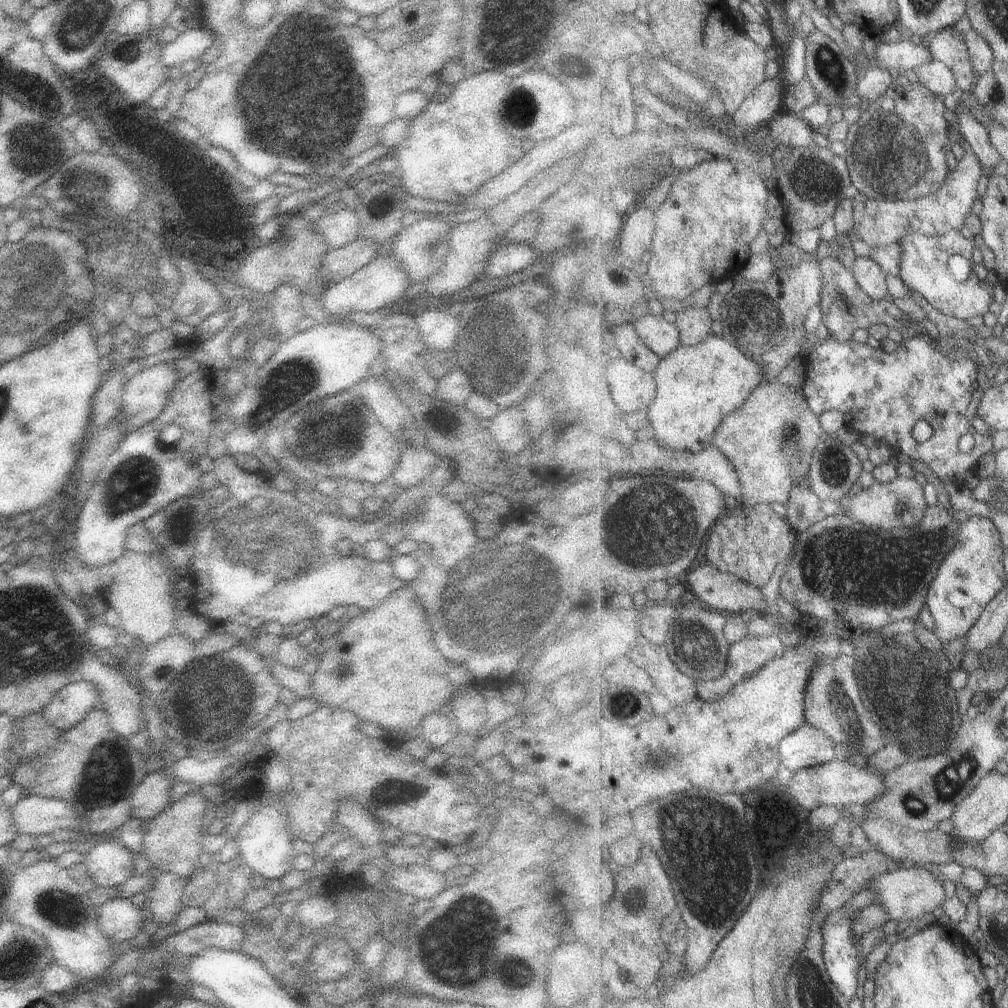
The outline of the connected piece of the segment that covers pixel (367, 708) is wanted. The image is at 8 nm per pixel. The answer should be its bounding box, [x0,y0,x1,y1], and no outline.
[308,588,454,734]

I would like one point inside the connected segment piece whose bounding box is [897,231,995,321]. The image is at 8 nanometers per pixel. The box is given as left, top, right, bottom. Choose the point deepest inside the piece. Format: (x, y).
(924, 270)

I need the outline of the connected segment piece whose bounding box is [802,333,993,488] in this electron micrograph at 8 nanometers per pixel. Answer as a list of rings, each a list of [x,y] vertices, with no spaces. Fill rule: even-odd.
[[[921,333],[911,338],[902,339],[895,354],[885,352],[880,347],[873,348],[867,343],[857,341],[838,341],[830,335],[820,342],[812,342],[804,353],[806,360],[806,381],[802,388],[811,410],[821,416],[831,409],[839,409],[847,415],[847,424],[851,424],[854,430],[863,430],[865,426],[873,426],[871,420],[875,420],[875,428],[867,428],[869,436],[879,439],[879,444],[888,444],[906,454],[910,459],[918,460],[929,466],[944,482],[951,482],[960,488],[964,488],[965,478],[969,472],[976,470],[977,463],[981,457],[991,451],[993,440],[987,436],[983,439],[983,445],[974,447],[968,453],[959,450],[959,440],[975,432],[975,428],[967,420],[967,408],[971,404],[973,392],[978,385],[982,384],[985,376],[986,365],[968,354],[964,359],[951,360],[943,355],[939,348],[935,348],[935,340],[925,337]],[[865,412],[871,420],[859,420],[857,414]],[[919,420],[926,420],[932,427],[932,435],[923,442],[917,442],[913,438],[913,426]]]

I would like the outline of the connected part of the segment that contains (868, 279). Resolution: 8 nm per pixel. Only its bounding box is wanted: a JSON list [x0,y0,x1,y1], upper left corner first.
[852,257,887,300]

